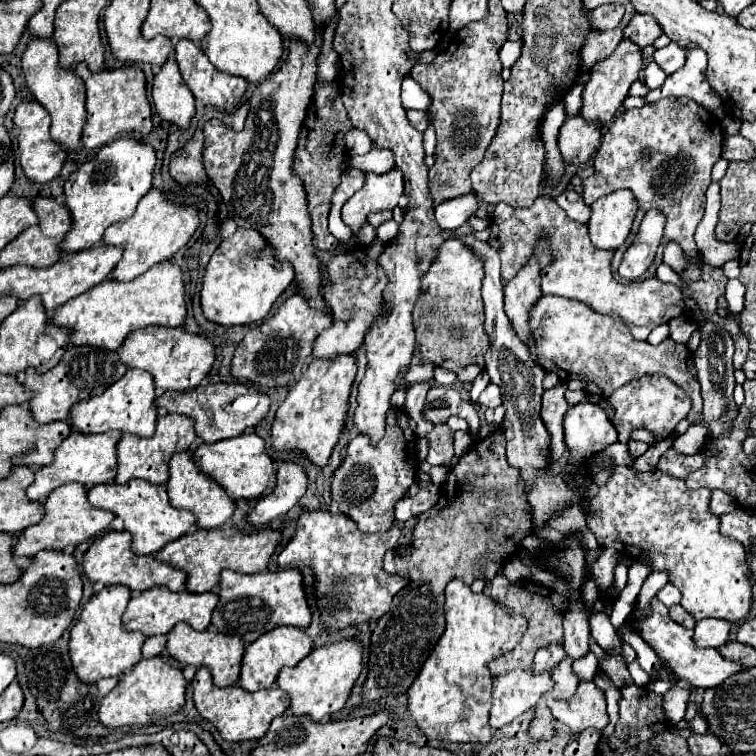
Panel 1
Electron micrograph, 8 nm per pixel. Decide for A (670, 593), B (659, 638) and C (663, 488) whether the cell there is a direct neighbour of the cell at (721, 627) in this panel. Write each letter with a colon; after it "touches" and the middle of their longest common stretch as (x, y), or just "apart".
A: apart
B: touches (701, 646)
C: touches (716, 618)

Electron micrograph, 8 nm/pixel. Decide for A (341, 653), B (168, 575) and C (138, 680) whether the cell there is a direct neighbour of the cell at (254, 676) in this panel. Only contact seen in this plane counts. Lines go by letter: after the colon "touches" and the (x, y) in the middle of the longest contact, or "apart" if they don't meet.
A: touches (294, 665)
B: apart
C: apart

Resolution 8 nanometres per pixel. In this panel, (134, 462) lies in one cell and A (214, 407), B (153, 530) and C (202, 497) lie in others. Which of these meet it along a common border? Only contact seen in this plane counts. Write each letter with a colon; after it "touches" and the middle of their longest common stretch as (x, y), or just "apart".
A: touches (191, 419)
B: touches (139, 478)
C: touches (170, 459)

